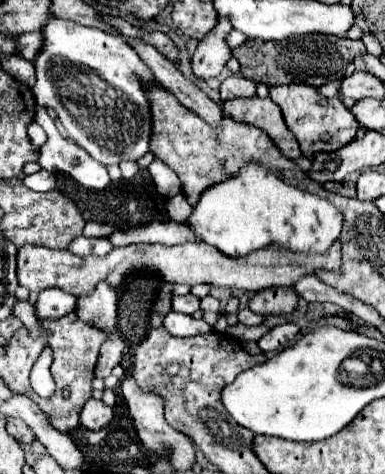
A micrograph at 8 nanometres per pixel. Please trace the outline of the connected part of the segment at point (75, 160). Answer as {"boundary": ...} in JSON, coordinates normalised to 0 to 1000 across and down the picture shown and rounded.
{"boundary":[[[94,226],[91,255],[119,281],[132,281],[122,302],[101,314],[96,344],[106,348],[106,357],[122,361],[148,357],[179,365],[205,390],[226,399],[268,399],[288,382],[273,348],[252,344],[221,314],[210,314],[190,297],[158,289],[119,228]]]}

